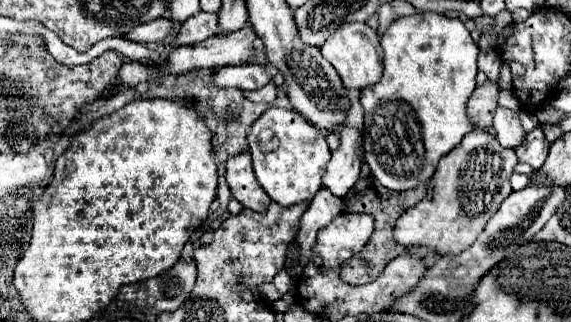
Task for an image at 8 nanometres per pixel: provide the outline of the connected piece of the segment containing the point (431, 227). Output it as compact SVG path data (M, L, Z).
M472 130L472 132L468 132L452 152L442 156L434 178L428 182L430 194L426 196L426 200L418 202L414 208L406 210L406 214L402 214L398 218L398 224L394 228L394 238L404 248L426 246L426 248L436 250L438 254L464 252L478 238L478 234L484 230L486 222L498 212L500 204L510 196L510 192L512 192L510 176L512 176L516 164L518 164L516 152L502 148L498 144L498 140L494 138L494 134L490 134L488 130Z

